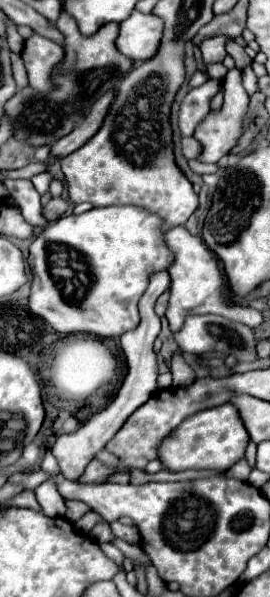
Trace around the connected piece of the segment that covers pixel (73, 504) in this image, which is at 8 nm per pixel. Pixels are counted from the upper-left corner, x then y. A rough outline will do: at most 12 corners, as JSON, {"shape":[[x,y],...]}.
{"shape":[[65,499],[67,513],[65,517],[75,517],[79,521],[89,505],[77,499]]}

